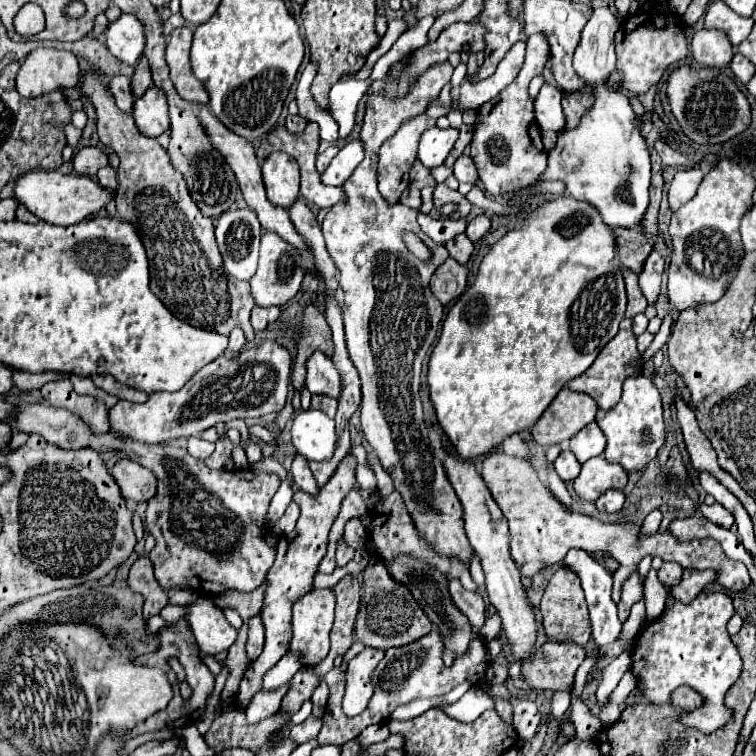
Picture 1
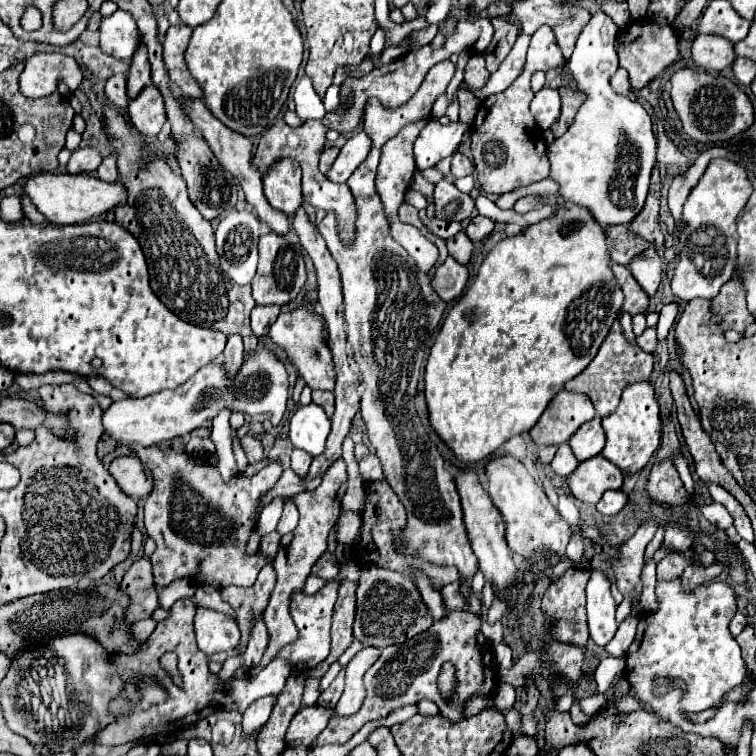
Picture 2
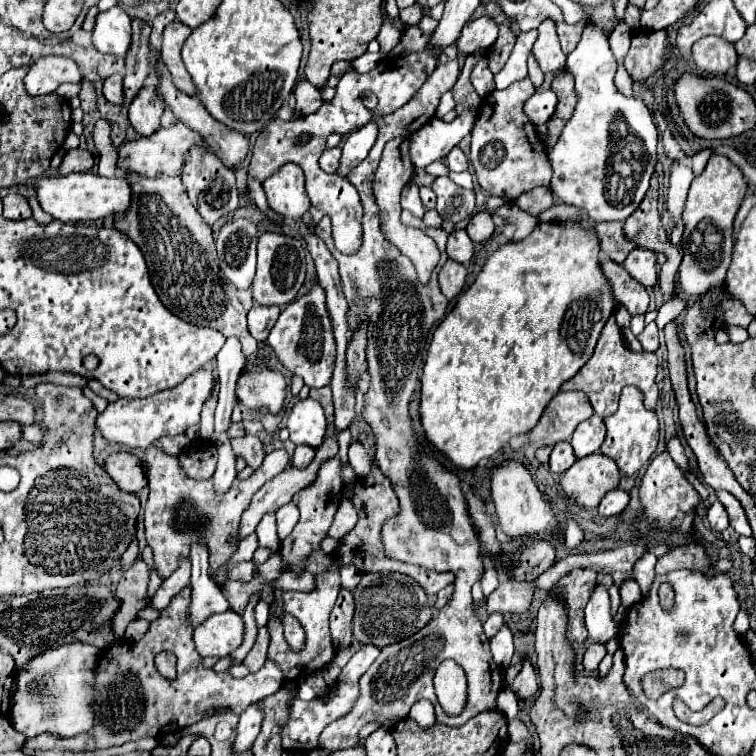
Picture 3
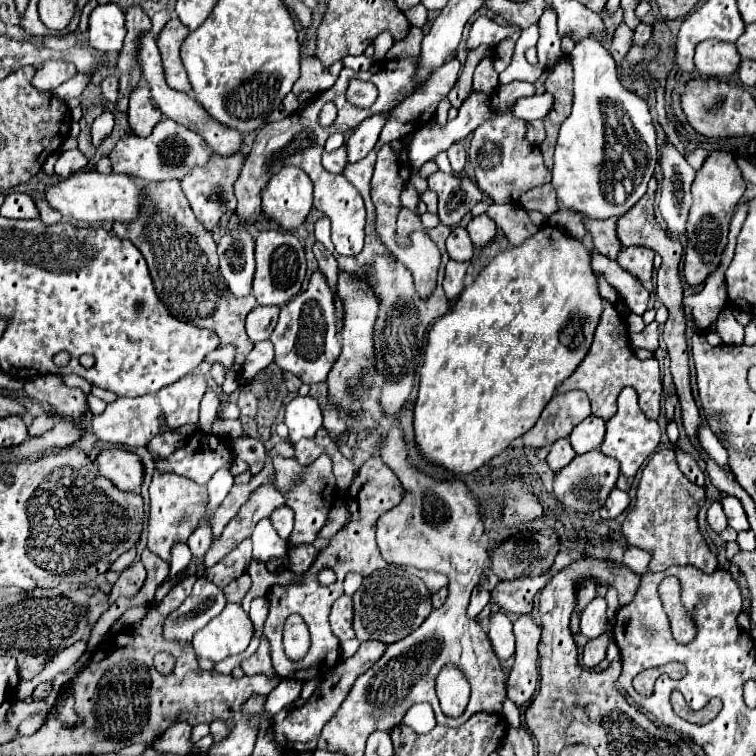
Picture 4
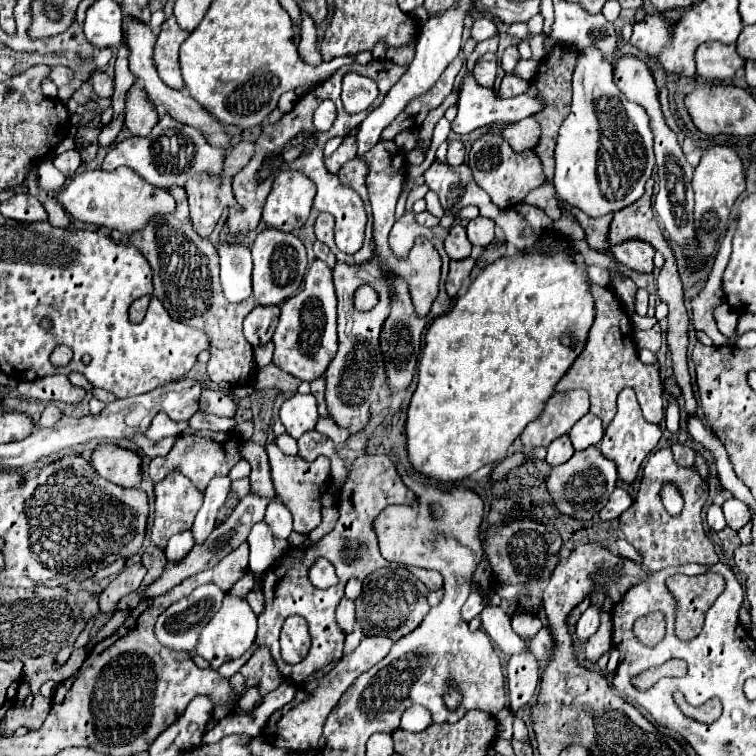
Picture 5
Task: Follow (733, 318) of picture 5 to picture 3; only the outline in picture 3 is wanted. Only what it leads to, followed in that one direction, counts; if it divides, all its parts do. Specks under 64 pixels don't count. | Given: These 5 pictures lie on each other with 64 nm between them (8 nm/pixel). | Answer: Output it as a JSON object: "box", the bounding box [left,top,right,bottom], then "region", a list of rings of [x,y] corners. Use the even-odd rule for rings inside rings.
{"box":[724,324,748,344],"region":[[[726,324],[724,330],[730,336],[730,342],[734,342],[734,344],[742,344],[748,338],[746,328],[742,328],[742,326],[730,326],[730,324]]]}

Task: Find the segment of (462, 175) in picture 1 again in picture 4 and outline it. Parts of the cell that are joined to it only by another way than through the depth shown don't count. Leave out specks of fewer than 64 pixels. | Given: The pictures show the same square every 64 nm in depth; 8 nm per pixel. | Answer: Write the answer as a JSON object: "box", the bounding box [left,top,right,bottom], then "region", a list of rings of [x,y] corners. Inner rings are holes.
{"box":[448,142,466,172],"region":[[[456,142],[456,144],[452,144],[452,146],[448,148],[448,158],[450,158],[450,164],[452,164],[452,170],[454,170],[454,172],[464,170],[466,150],[464,150],[464,146],[462,146],[460,142]]]}

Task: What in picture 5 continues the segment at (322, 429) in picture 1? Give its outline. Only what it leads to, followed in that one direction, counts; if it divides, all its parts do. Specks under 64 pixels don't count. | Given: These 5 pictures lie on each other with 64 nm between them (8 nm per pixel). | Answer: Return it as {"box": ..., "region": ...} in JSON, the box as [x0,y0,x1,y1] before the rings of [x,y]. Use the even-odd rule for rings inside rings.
{"box":[280,394,318,438],"region":[[[294,394],[280,408],[280,422],[294,438],[300,438],[302,432],[312,430],[316,426],[316,420],[318,412],[312,394]]]}

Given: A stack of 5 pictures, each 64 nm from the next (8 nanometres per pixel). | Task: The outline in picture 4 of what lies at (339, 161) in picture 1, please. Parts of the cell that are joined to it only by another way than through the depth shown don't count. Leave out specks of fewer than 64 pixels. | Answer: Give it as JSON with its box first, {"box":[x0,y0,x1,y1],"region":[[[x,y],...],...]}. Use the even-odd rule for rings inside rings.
{"box":[346,112,392,162],"region":[[[380,112],[380,114],[374,114],[370,118],[366,118],[352,134],[350,138],[346,140],[348,144],[348,162],[356,162],[360,158],[364,158],[374,146],[376,146],[376,140],[380,136],[380,130],[384,128],[384,124],[388,122],[392,112]]]}

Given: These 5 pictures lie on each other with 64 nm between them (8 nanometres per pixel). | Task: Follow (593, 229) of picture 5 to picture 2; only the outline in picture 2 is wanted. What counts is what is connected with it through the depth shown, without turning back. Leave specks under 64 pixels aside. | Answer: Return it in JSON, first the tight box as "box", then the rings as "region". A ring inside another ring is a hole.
{"box":[604,226,648,266],"region":[[[608,226],[608,228],[604,228],[604,234],[606,234],[610,260],[616,264],[626,266],[628,260],[632,260],[632,256],[636,256],[636,252],[642,252],[648,246],[648,242],[634,236],[628,226]]]}

